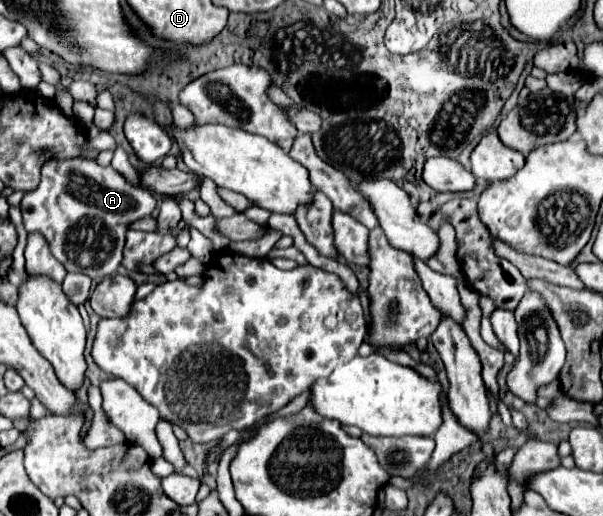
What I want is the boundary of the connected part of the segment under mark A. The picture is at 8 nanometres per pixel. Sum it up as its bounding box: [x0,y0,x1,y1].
[21,159,158,279]

